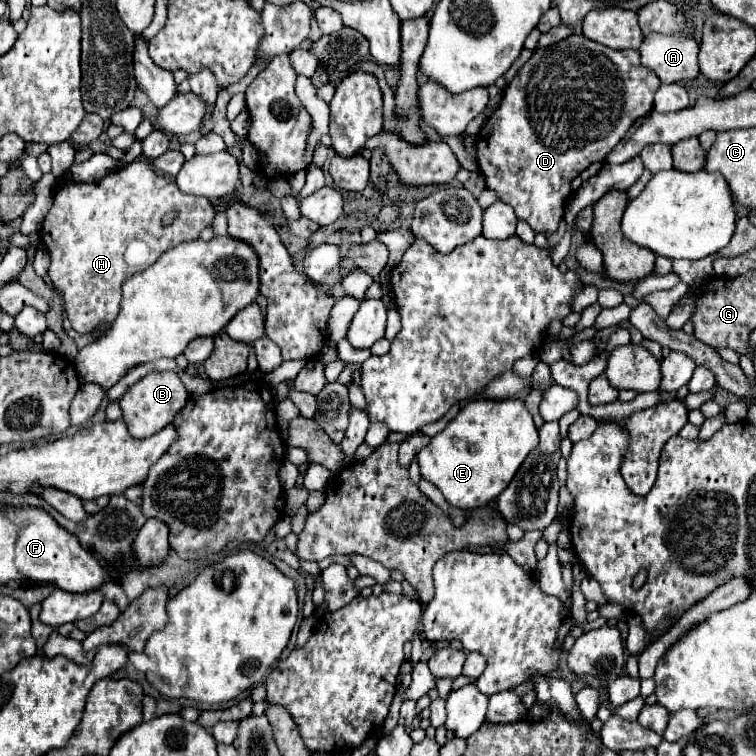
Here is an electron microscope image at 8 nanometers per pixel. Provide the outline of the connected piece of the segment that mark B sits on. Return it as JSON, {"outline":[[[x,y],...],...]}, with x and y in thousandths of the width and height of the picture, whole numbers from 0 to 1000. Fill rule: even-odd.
{"outline":[[[201,491],[185,504],[180,504],[169,517],[159,525],[159,541],[161,554],[167,557],[175,578],[196,578],[217,567],[222,560],[228,560],[228,552],[238,546],[238,541],[249,530],[249,517],[243,515],[243,507],[233,491]]]}

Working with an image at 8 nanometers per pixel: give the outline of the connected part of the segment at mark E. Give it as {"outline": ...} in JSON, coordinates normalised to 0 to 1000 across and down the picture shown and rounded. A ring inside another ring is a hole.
{"outline":[[[627,528],[553,599],[556,628],[577,642],[598,671],[627,673],[653,663],[672,644],[701,594],[709,594],[709,583],[712,567],[690,528]]]}

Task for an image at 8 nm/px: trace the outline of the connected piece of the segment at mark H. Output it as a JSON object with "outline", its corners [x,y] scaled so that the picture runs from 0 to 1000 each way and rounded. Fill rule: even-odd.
{"outline":[[[175,213],[161,224],[151,224],[140,234],[124,242],[85,239],[71,255],[69,276],[63,279],[56,295],[56,321],[66,335],[63,364],[71,374],[71,382],[79,385],[85,396],[87,419],[103,440],[119,440],[132,427],[148,427],[156,419],[161,398],[161,374],[196,356],[209,340],[238,321],[257,319],[265,313],[270,300],[278,300],[283,290],[283,274],[278,263],[246,258],[230,242],[206,231],[204,224],[190,213]],[[230,282],[230,292],[217,298],[217,284]]]}

